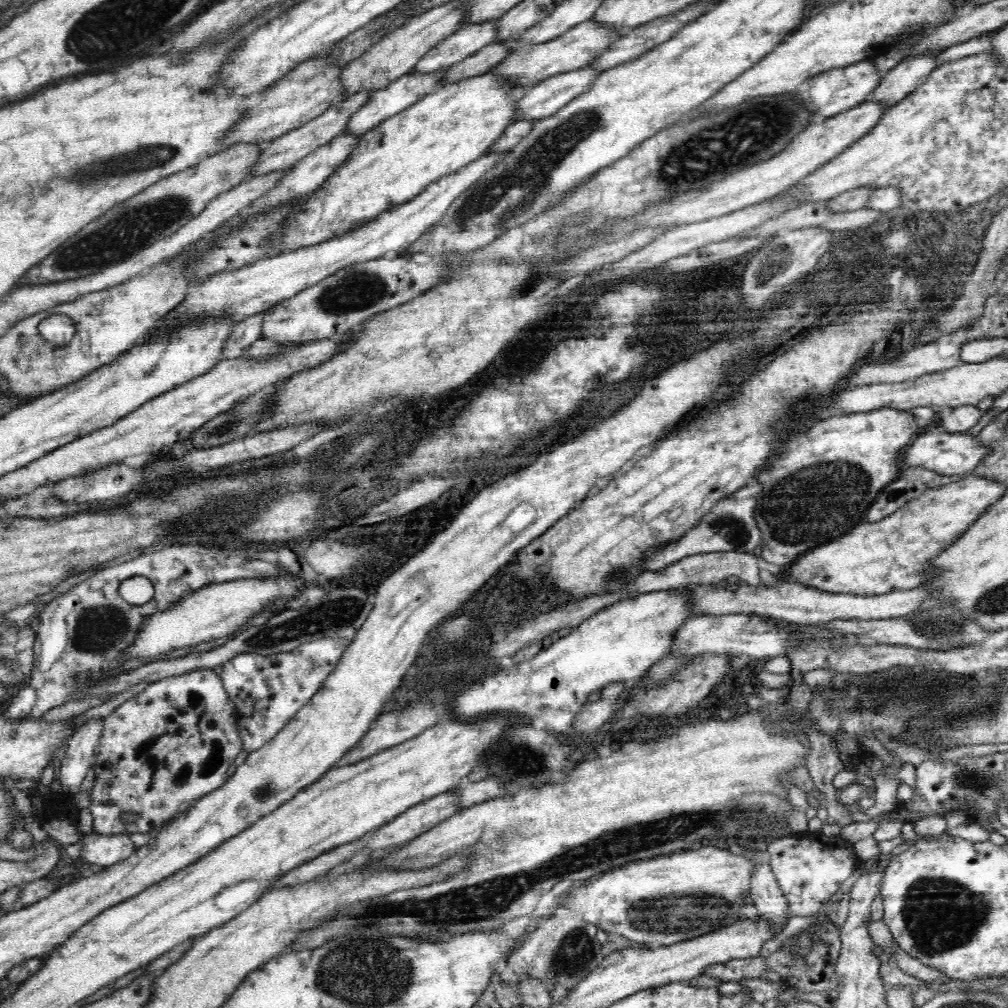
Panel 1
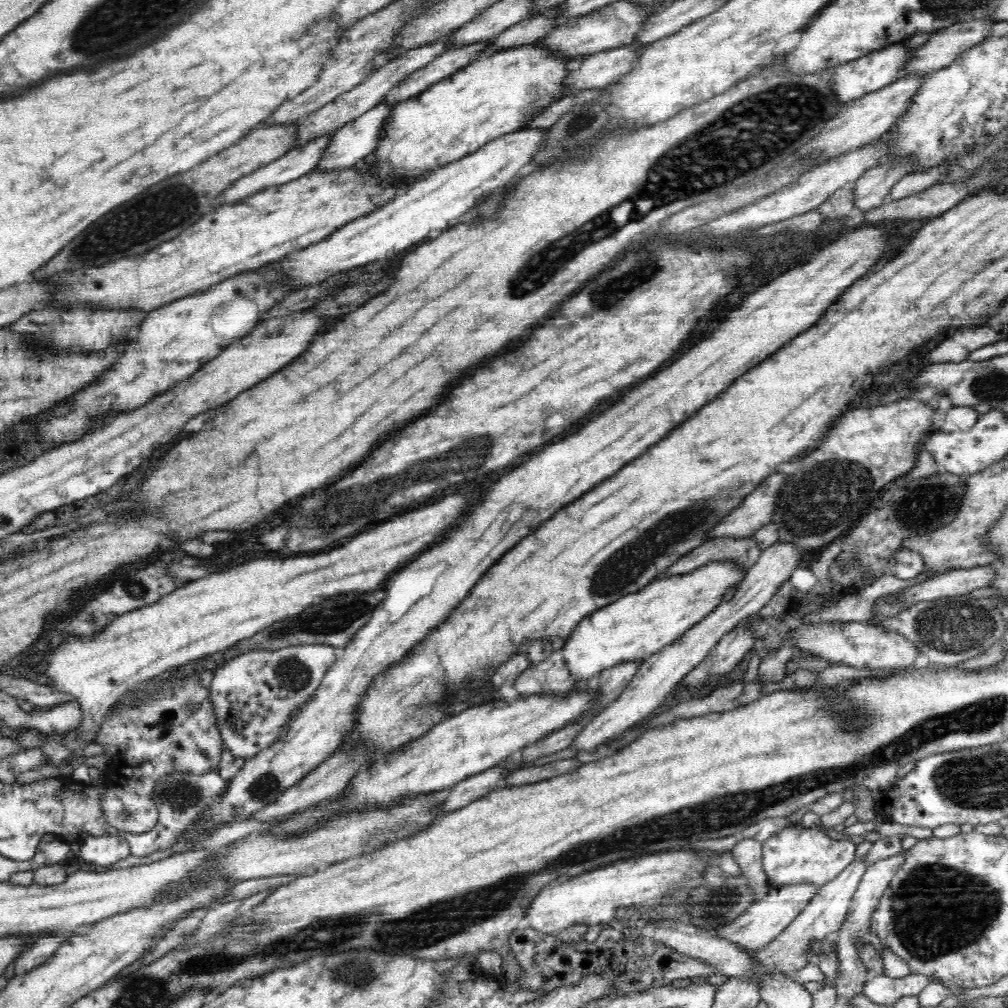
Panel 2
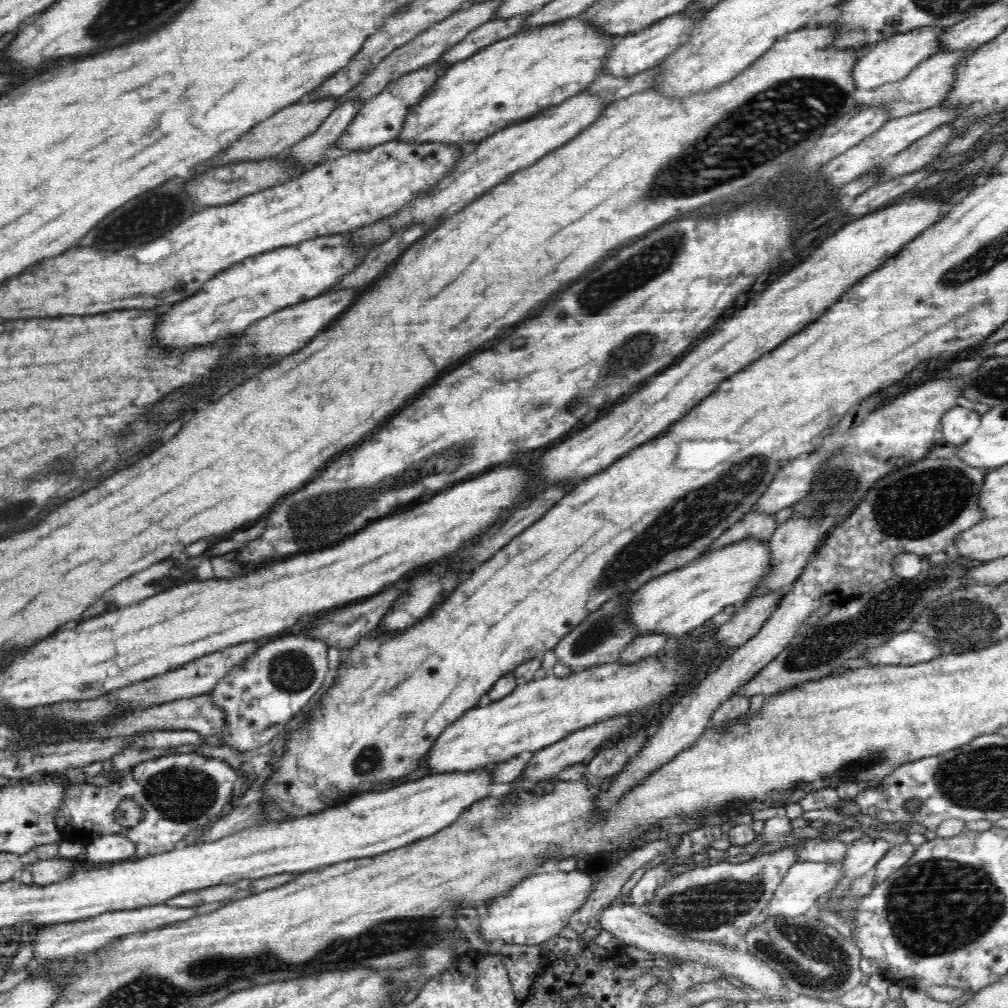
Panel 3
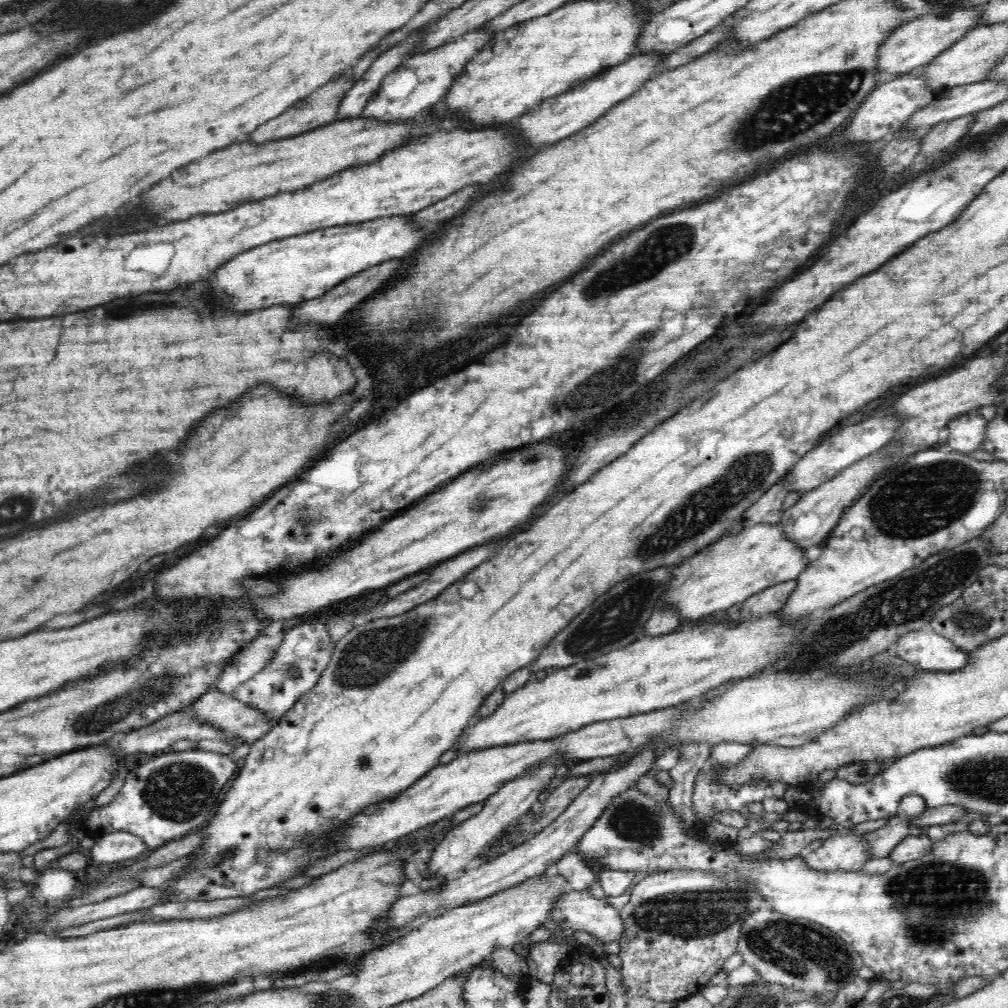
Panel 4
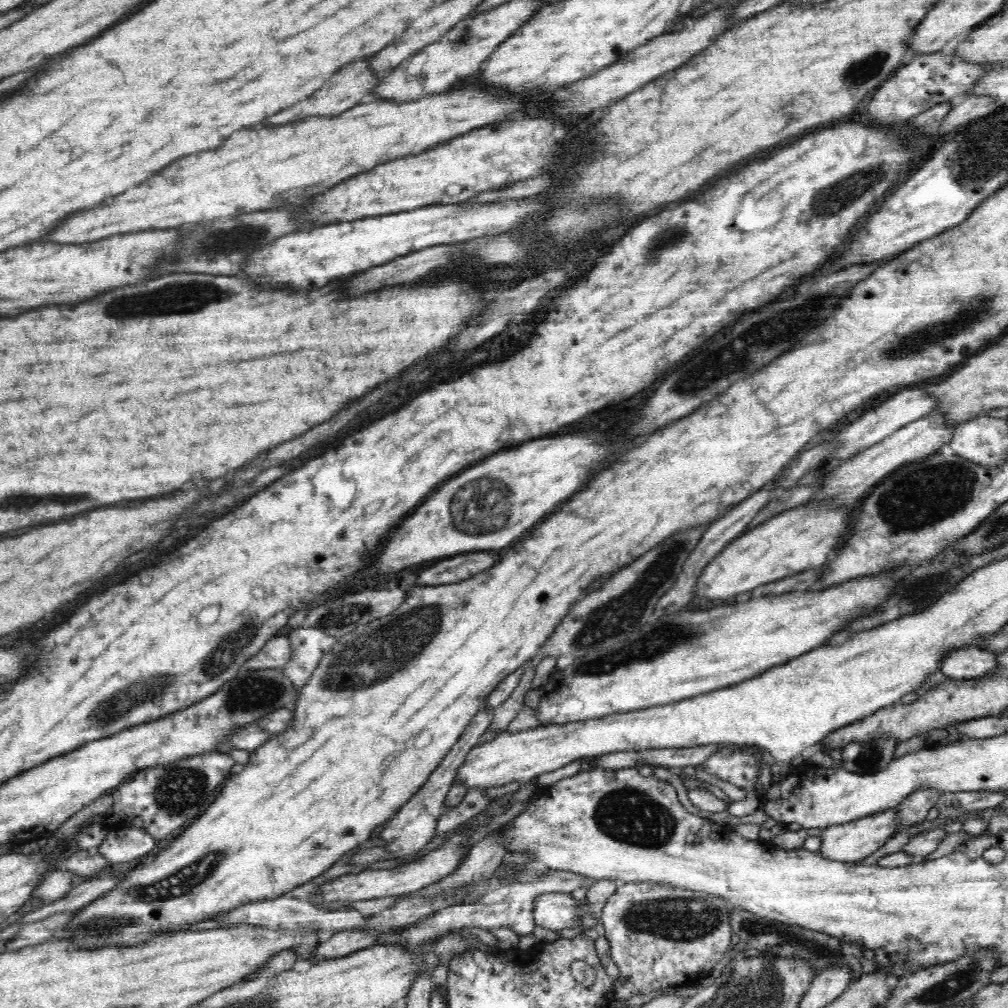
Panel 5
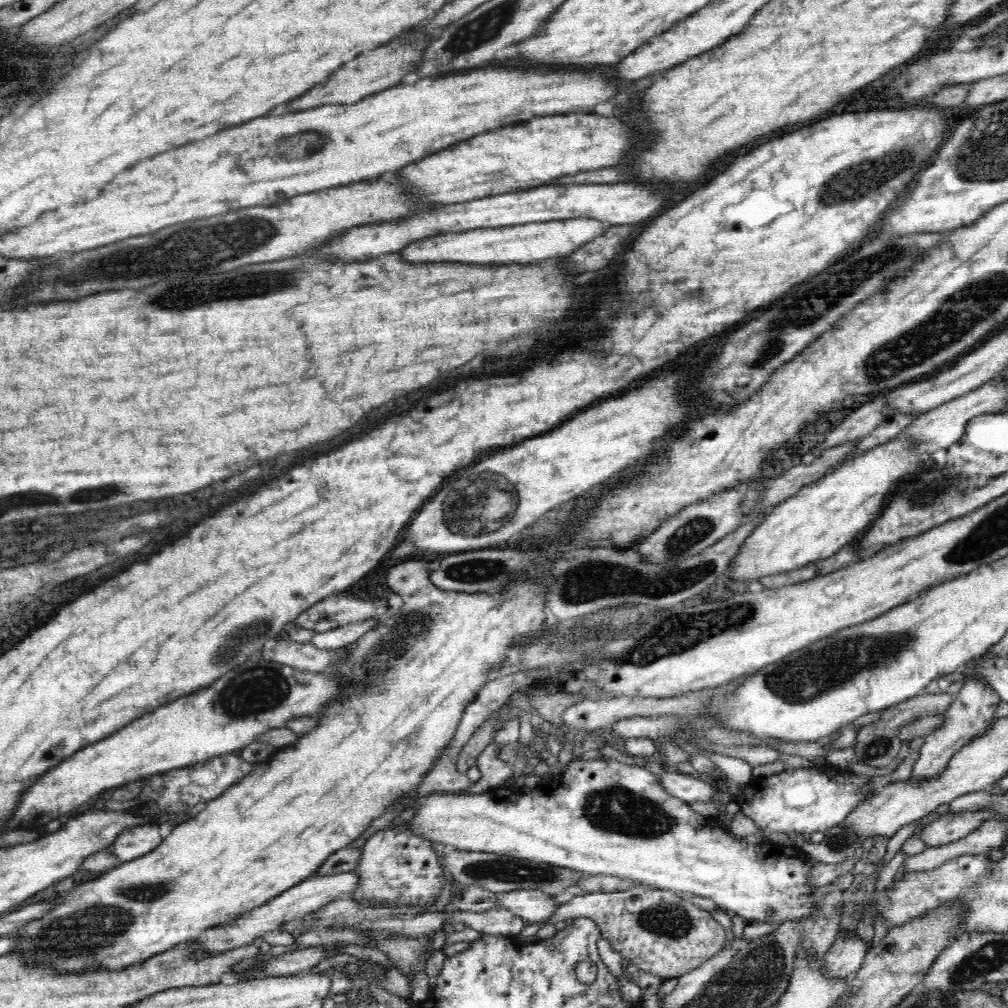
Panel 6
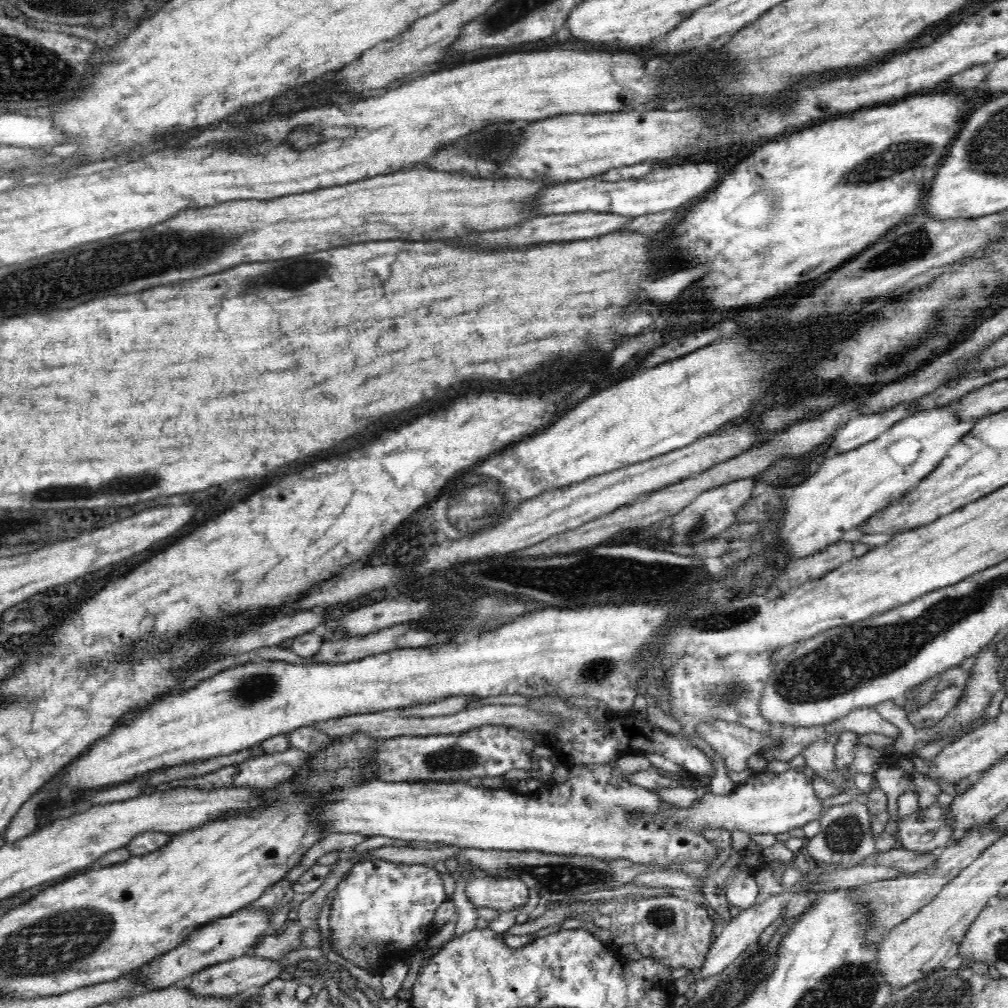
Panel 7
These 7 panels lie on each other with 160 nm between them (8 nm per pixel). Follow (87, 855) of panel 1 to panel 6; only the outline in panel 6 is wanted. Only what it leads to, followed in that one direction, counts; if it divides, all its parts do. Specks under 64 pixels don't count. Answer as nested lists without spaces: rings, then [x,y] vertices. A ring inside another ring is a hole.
[[[156,824],[134,826],[120,832],[120,836],[111,845],[119,863],[132,862],[149,854],[163,842],[160,827]]]

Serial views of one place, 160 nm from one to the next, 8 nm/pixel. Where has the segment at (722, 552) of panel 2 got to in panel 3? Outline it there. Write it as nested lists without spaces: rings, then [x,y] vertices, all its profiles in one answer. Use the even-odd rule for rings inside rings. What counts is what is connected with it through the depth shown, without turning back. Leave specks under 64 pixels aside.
[[[750,512],[742,520],[735,522],[718,540],[714,540],[708,550],[717,549],[740,539],[752,537],[769,542],[778,524],[774,515]]]

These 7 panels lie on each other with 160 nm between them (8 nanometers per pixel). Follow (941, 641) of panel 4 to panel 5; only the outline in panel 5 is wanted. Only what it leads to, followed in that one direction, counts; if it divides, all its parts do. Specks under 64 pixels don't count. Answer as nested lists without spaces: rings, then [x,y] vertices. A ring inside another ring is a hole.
[[[978,647],[948,652],[942,658],[940,670],[946,677],[955,680],[980,680],[998,668],[998,657]]]

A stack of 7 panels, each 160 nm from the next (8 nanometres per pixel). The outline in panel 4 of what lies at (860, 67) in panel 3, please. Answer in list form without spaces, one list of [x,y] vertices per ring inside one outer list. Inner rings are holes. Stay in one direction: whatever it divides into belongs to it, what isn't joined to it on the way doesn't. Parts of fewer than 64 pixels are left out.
[[[966,7],[941,14],[924,14],[910,24],[898,28],[880,48],[878,48],[878,74],[888,72],[900,76],[932,62],[941,52],[948,50],[960,37],[964,36],[981,20],[982,10]]]

